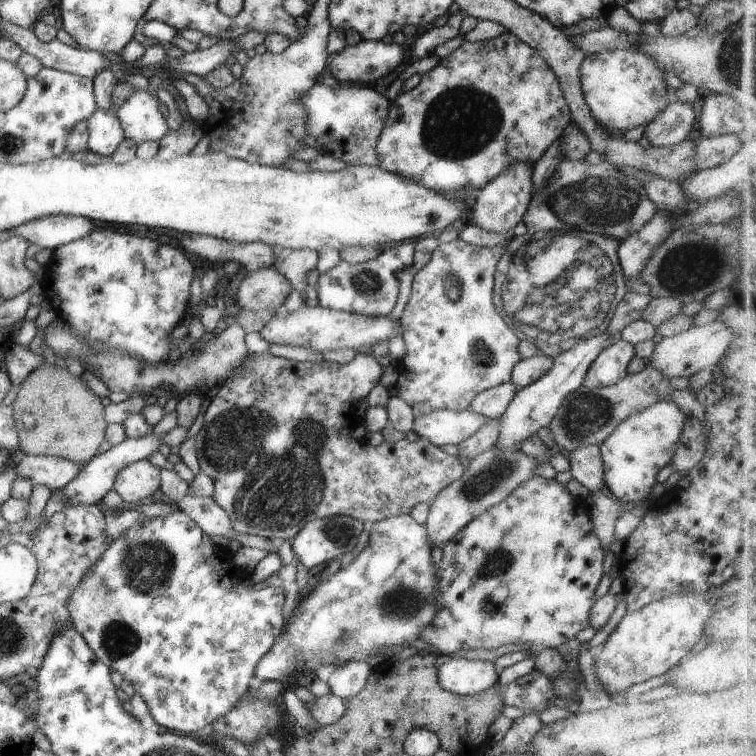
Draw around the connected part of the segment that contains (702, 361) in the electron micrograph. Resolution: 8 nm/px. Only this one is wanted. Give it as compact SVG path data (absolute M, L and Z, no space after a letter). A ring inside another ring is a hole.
M718 318L702 326L692 326L688 330L671 337L663 337L660 343L655 344L654 352L648 364L659 370L664 376L691 377L698 371L711 367L716 369L722 355L736 342L736 337Z

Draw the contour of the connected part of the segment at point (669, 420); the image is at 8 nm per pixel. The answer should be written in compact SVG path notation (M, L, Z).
M671 400L658 401L623 420L598 446L604 463L607 493L620 502L646 499L657 483L658 472L668 465L677 449L688 416Z

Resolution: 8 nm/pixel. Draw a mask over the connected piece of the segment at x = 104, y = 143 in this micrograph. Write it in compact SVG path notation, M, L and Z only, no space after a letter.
M96 109L88 119L88 130L87 152L98 156L112 156L125 138L115 110L104 112Z

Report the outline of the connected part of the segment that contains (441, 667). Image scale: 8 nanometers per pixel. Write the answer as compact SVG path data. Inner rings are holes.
M444 658L437 667L439 685L457 695L475 695L498 684L497 666L488 660Z

